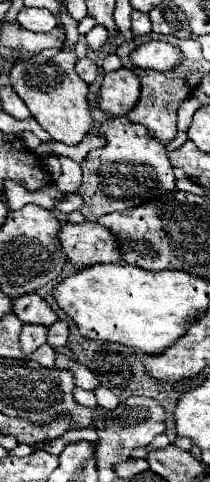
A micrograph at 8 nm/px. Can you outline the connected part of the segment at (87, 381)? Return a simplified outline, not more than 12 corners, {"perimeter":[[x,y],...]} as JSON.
{"perimeter":[[55,360],[57,368],[73,372],[79,388],[95,390],[99,384],[87,366],[77,360]]}

